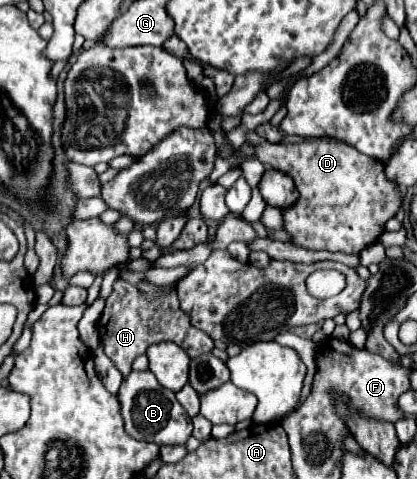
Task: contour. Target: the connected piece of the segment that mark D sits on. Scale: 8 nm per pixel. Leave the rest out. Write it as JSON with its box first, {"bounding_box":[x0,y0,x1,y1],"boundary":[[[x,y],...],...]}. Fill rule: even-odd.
{"bounding_box":[247,132,401,254],"boundary":[[[249,132],[247,142],[255,144],[257,158],[267,168],[277,168],[291,176],[301,194],[297,204],[283,212],[285,230],[293,236],[293,244],[297,246],[359,254],[379,240],[385,222],[399,210],[401,192],[385,178],[385,166],[347,144],[315,140],[283,146],[271,144],[255,132]]]}

